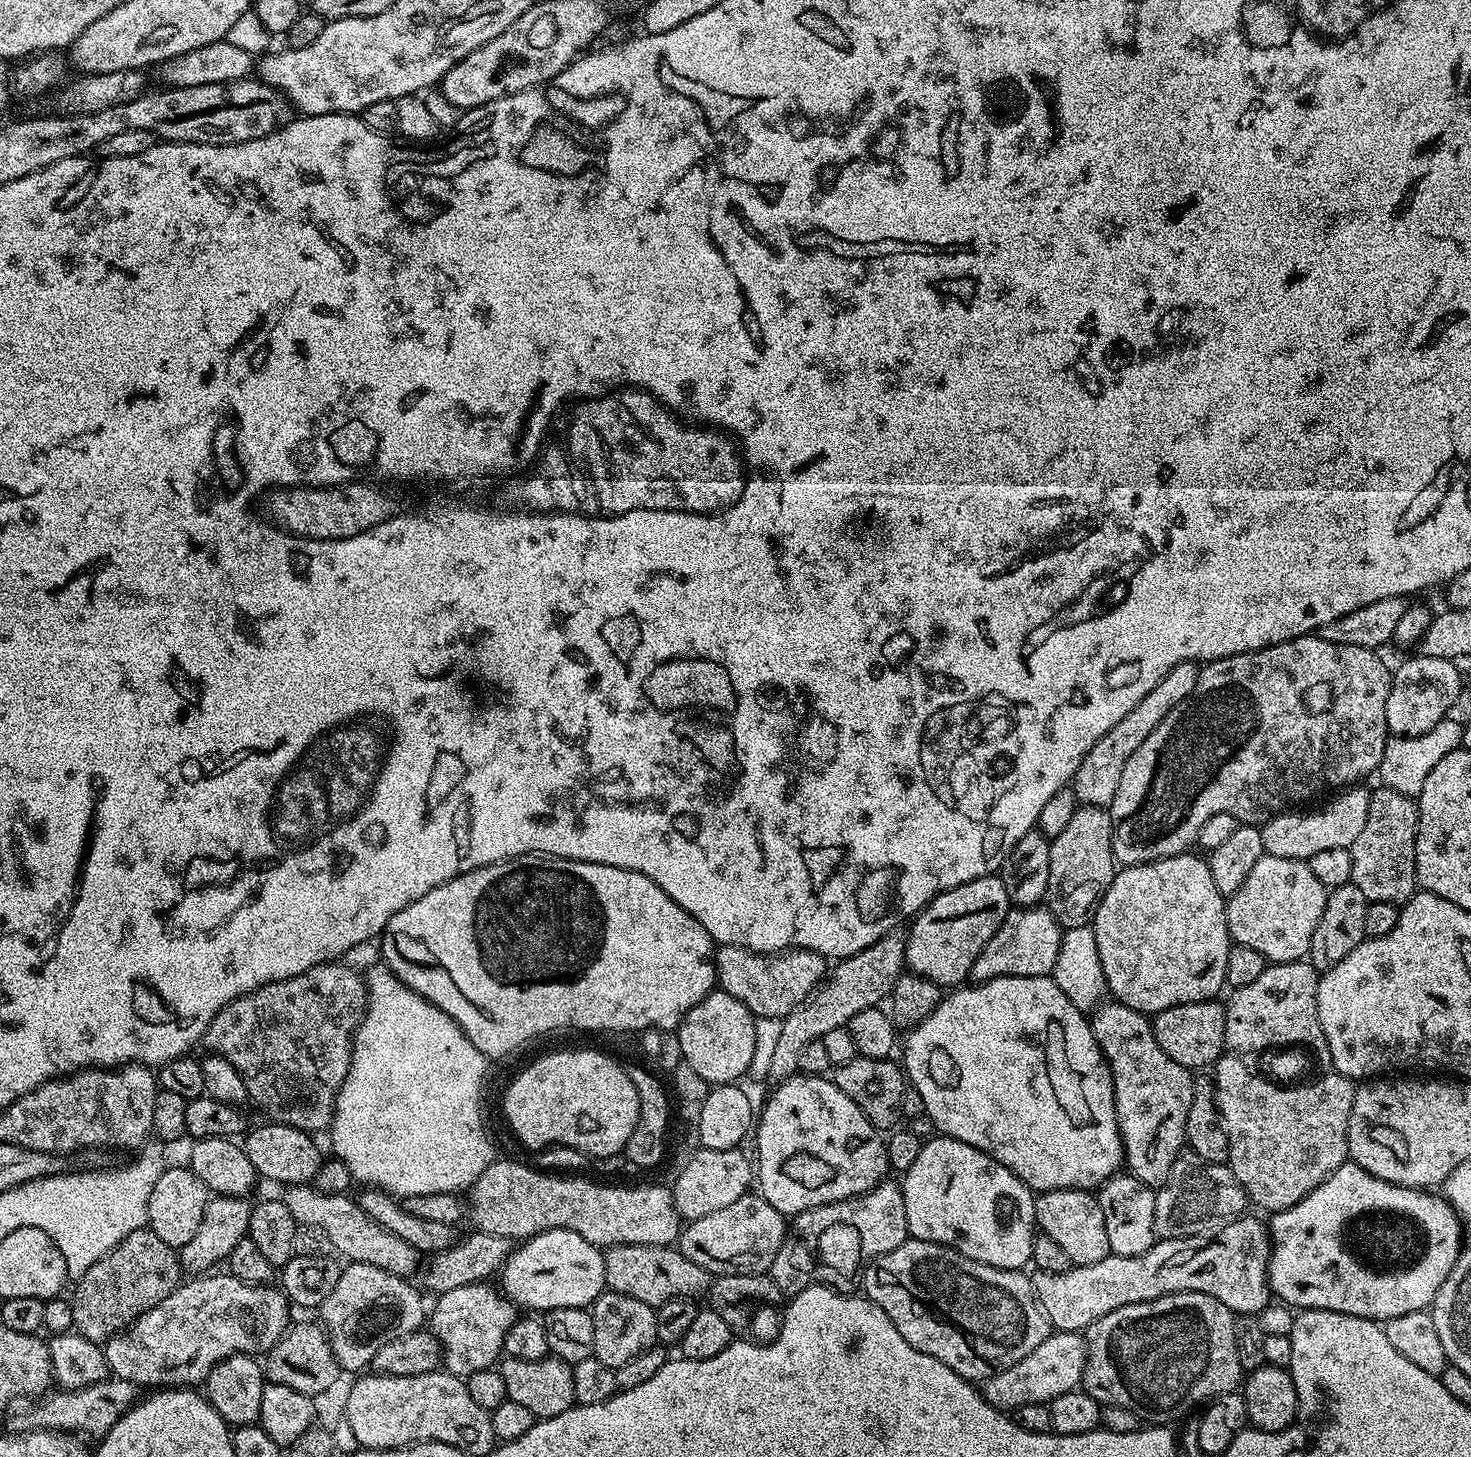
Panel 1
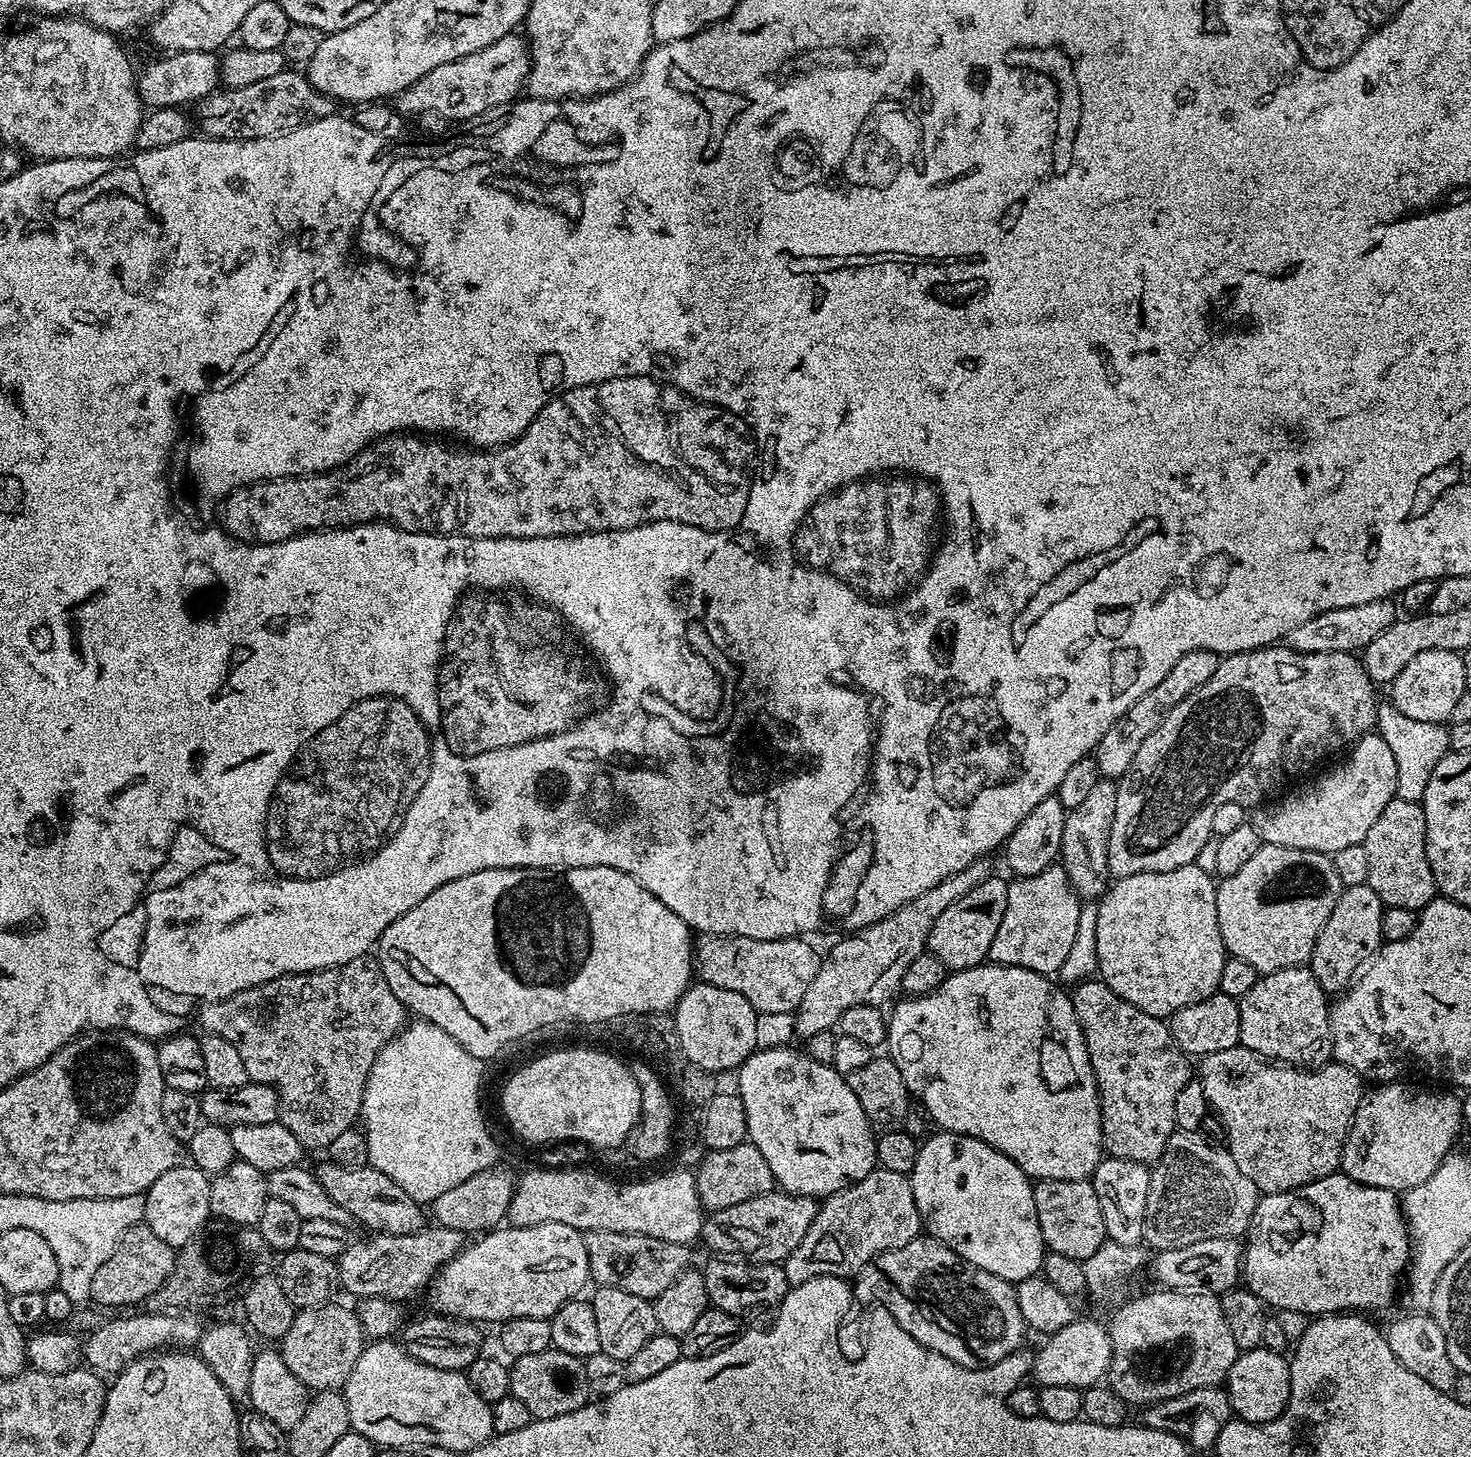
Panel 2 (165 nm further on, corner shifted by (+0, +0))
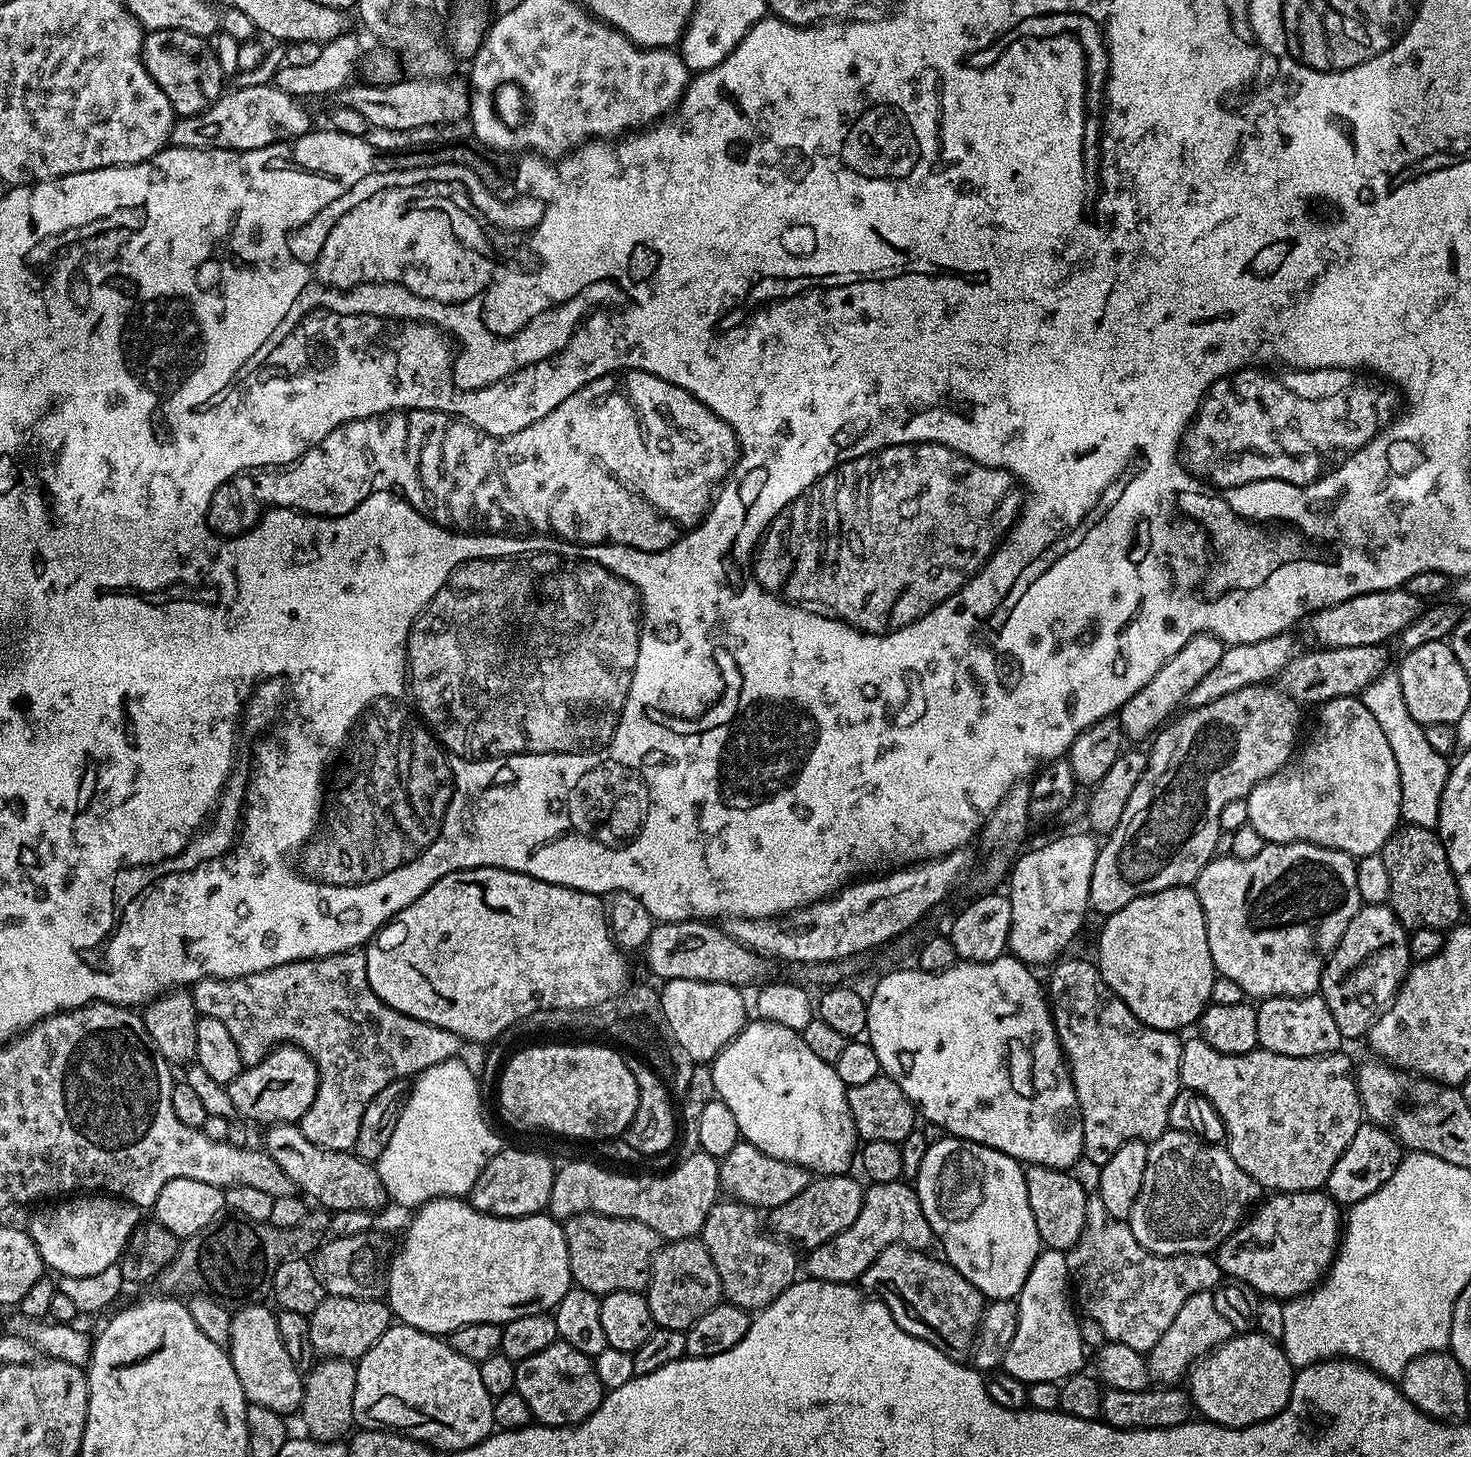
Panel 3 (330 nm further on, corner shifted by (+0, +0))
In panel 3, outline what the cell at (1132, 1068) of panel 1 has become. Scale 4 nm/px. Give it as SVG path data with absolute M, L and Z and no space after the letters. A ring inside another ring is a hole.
M1064 958L1051 969L1052 977L1046 980L1046 995L1052 1009L1052 1021L1068 1071L1072 1073L1074 1090L1082 1114L1084 1131L1083 1159L1093 1166L1110 1162L1114 1150L1131 1140L1151 1142L1167 1132L1170 1106L1182 1087L1180 1059L1182 1040L1177 1033L1163 1032L1146 1026L1132 1013L1130 1006L1110 990L1102 978L1099 967L1088 960Z

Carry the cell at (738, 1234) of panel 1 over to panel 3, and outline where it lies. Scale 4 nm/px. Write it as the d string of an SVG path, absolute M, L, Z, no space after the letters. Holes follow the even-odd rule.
M852 1174L820 1176L809 1182L798 1198L790 1198L790 1202L782 1202L782 1206L771 1209L771 1231L793 1245L805 1244L808 1250L822 1246L830 1238L842 1234L846 1226L854 1226L854 1218L858 1218L862 1210L865 1191L865 1185L860 1185Z

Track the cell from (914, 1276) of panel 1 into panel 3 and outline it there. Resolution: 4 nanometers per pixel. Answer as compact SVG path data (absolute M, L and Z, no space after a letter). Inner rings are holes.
M889 1244L869 1268L863 1269L863 1287L877 1292L875 1295L892 1315L892 1320L898 1322L906 1334L930 1342L930 1346L953 1358L964 1358L979 1333L986 1298L951 1264L928 1255L932 1254L918 1248L905 1248L902 1244Z

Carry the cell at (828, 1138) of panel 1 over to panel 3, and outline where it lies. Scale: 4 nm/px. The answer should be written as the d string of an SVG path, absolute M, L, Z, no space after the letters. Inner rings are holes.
M759 1018L753 1019L745 1024L742 1031L716 1055L716 1059L711 1061L710 1067L716 1087L716 1096L722 1102L726 1102L726 1106L730 1106L734 1119L738 1121L741 1137L747 1143L753 1144L758 1150L762 1150L762 1154L770 1154L770 1158L782 1158L786 1162L794 1162L798 1166L808 1169L809 1173L820 1176L842 1176L851 1169L848 1167L854 1164L858 1156L858 1137L854 1118L850 1114L850 1106L848 1105L848 1089L845 1088L842 1078L838 1078L835 1067L822 1062L822 1058L818 1058L818 1054L814 1054L814 1050L810 1050L810 1046L806 1046L801 1033L790 1030L786 1026L778 1026L778 1022Z

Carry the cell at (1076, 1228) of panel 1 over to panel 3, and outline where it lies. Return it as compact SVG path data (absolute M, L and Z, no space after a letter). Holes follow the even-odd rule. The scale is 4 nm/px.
M1033 1164L1024 1168L1026 1178L1026 1190L1030 1198L1030 1210L1034 1214L1034 1222L1038 1226L1040 1243L1045 1249L1052 1249L1067 1253L1069 1248L1073 1248L1086 1226L1086 1202L1088 1201L1089 1189L1084 1189L1084 1184L1078 1177L1072 1176L1071 1171L1063 1168L1047 1168L1041 1164Z

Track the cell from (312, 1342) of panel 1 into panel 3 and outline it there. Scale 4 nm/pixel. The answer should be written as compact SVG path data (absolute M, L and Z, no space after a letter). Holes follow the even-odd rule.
M325 1295L308 1317L308 1333L317 1357L356 1362L370 1346L374 1346L374 1342L378 1342L378 1338L382 1338L382 1334L386 1334L393 1320L392 1310L383 1299L359 1300Z

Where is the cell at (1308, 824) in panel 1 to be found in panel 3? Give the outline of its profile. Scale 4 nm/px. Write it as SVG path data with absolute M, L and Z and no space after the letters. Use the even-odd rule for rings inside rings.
M1334 698L1319 705L1318 712L1320 717L1308 745L1301 752L1299 749L1283 768L1250 790L1246 797L1248 824L1269 844L1317 844L1353 858L1377 855L1402 824L1402 782L1398 778L1394 750L1390 750L1386 734L1382 734L1374 714L1366 710L1363 699Z

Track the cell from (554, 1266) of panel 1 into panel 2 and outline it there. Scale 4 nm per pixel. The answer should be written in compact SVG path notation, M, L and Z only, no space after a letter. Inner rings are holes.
M546 1222L538 1226L514 1228L501 1226L485 1232L448 1261L430 1285L432 1304L437 1313L447 1314L469 1322L496 1320L503 1322L514 1318L551 1318L567 1300L577 1299L590 1284L588 1255L584 1233L562 1222Z

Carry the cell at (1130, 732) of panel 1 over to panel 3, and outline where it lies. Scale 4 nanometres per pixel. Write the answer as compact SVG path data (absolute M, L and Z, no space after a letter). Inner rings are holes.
M1208 632L1192 636L1190 642L1186 642L1186 646L1182 646L1182 650L1178 650L1178 654L1174 654L1174 658L1170 658L1170 662L1166 662L1166 666L1162 666L1162 670L1158 670L1158 674L1154 674L1146 686L1142 686L1142 690L1138 690L1138 694L1131 696L1120 707L1118 719L1125 737L1129 741L1147 741L1153 737L1187 701L1190 690L1194 690L1194 686L1202 682L1202 677L1221 660L1225 647L1223 640Z

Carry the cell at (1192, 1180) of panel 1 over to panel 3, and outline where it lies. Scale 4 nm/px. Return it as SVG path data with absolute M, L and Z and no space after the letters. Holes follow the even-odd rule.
M1168 1129L1148 1147L1146 1171L1142 1186L1128 1216L1134 1238L1146 1250L1159 1256L1177 1256L1187 1252L1215 1253L1224 1240L1243 1223L1246 1208L1262 1194L1260 1184L1254 1181L1229 1154L1225 1147L1202 1142L1195 1133Z

